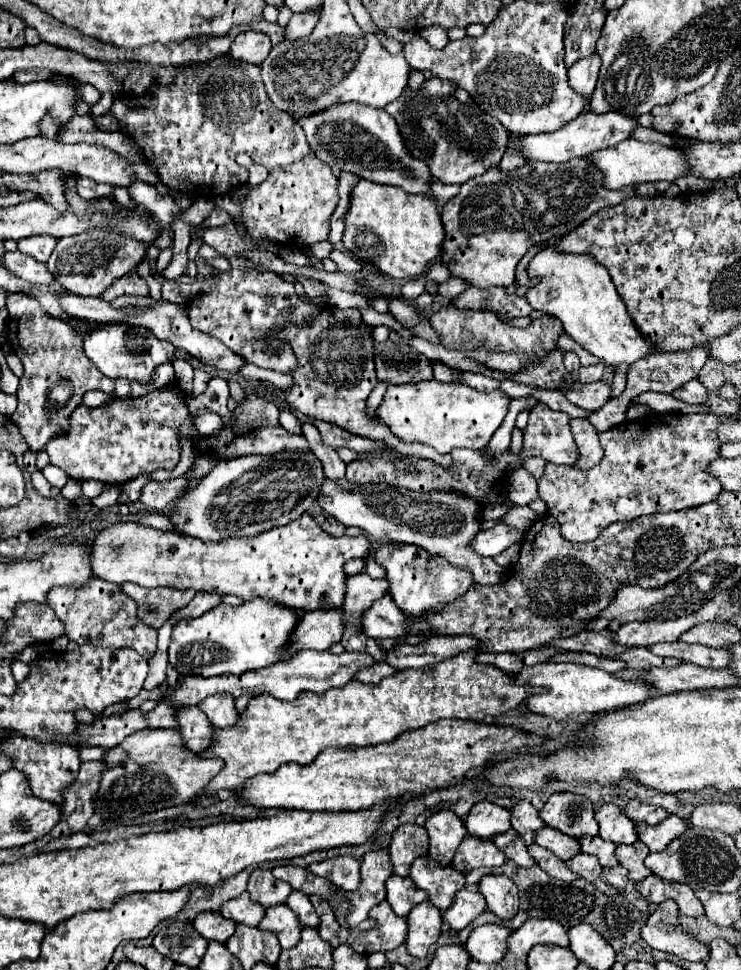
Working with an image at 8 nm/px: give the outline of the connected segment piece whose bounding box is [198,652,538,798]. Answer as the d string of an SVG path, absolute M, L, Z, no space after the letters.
M462 652L446 664L436 664L434 668L422 668L418 672L396 672L394 676L382 680L380 686L374 684L362 684L352 680L344 688L330 688L324 694L304 692L294 702L282 702L272 696L256 696L248 702L244 712L238 712L238 722L232 726L222 728L220 732L214 732L212 744L198 752L198 756L204 758L222 758L224 768L220 770L214 780L204 788L202 796L216 796L220 790L236 792L242 788L242 784L250 778L254 778L260 772L276 772L286 762L296 764L312 764L316 756L324 748L346 748L346 746L374 746L382 742L394 742L400 734L424 728L426 724L444 720L444 718L458 718L458 720L474 720L482 722L486 716L500 716L508 710L514 710L520 706L530 694L538 692L538 688L530 686L516 686L512 684L512 678L504 674L502 670L486 664L478 664L474 660L478 652Z

